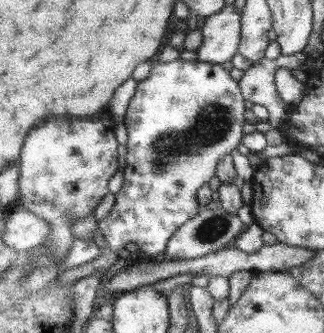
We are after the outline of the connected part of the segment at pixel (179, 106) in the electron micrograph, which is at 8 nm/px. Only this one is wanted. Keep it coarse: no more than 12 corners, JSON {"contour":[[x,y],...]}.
{"contour":[[221,64],[136,83],[123,184],[97,221],[116,255],[161,254],[239,146]]}

